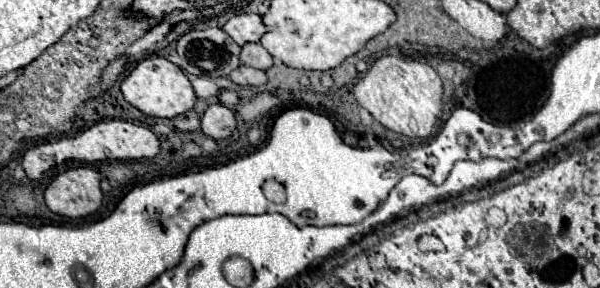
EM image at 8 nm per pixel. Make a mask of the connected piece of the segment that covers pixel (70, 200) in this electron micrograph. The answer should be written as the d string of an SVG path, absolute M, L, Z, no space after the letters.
M89 167L69 169L57 175L45 189L47 207L65 217L91 215L101 207L101 201L99 173Z

